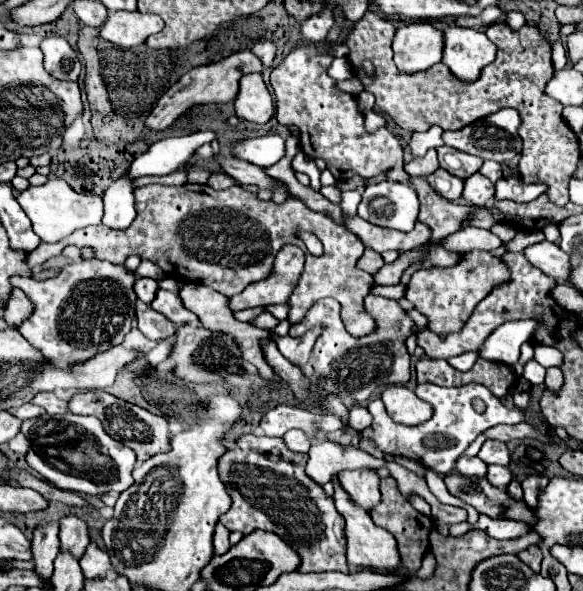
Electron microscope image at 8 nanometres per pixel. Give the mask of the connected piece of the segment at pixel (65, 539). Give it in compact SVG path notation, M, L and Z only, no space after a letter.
M66 516L60 520L60 548L80 558L90 544L86 522L76 516Z

